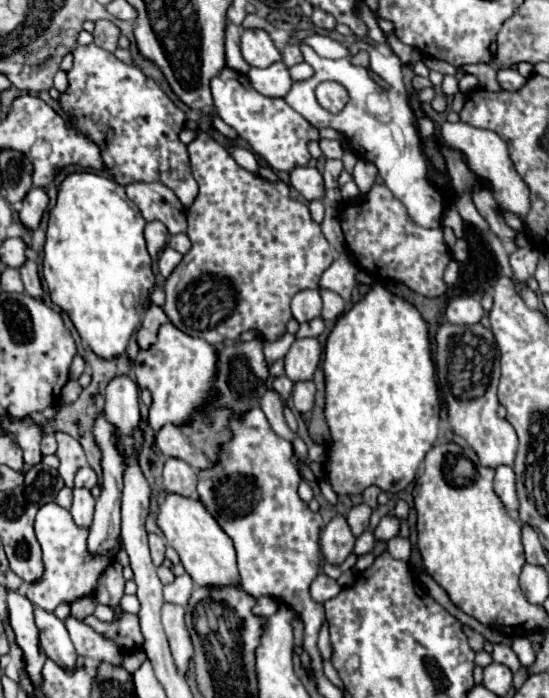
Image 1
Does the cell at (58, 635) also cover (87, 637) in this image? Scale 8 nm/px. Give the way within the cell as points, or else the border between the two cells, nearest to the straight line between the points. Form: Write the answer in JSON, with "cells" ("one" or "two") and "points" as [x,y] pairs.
{"cells":"two","points":[[64,623],[66,625],[66,628],[68,629],[70,638],[74,643],[78,656]]}

